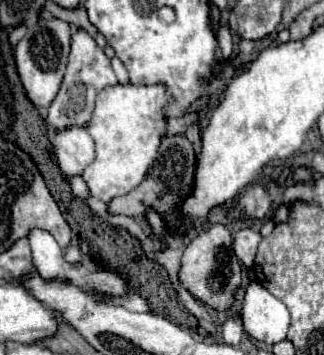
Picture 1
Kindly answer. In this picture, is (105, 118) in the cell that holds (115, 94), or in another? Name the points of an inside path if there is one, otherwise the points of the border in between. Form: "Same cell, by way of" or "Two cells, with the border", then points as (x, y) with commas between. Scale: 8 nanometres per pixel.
Same cell, by way of (113, 106)

